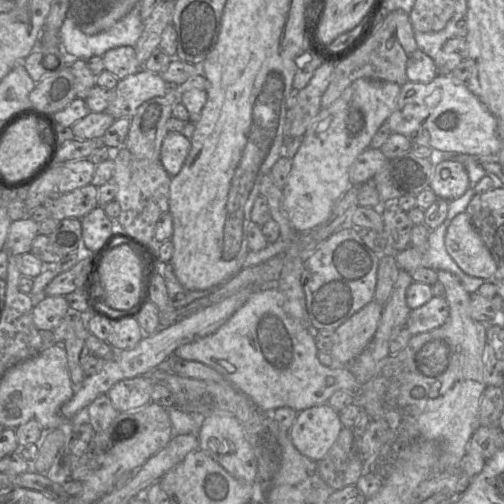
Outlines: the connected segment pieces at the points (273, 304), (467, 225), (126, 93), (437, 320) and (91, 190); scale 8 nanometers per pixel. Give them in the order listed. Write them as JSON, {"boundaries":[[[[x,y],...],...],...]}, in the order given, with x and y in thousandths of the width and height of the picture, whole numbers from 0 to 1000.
{"boundaries":[[[[546,565],[508,571],[492,595],[429,659],[353,688],[345,706],[423,730],[522,819],[538,821],[558,808],[595,817],[649,800],[653,790],[675,774],[702,782],[706,796],[716,764],[692,730],[655,732],[641,726],[629,708],[623,657],[571,627],[562,603],[563,589]]],[[[925,421],[905,427],[889,448],[883,490],[927,546],[976,556],[986,524]]],[[[280,135],[234,161],[226,177],[226,194],[208,222],[226,236],[260,236],[282,204],[304,192],[325,190],[333,179],[335,169],[317,145]]],[[[859,587],[845,603],[817,613],[806,649],[815,665],[827,665],[871,651],[891,631],[891,605],[883,589]]],[[[175,365],[121,385],[101,413],[93,413],[97,429],[111,438],[129,433],[165,433],[194,411],[192,377],[194,371]]]]}

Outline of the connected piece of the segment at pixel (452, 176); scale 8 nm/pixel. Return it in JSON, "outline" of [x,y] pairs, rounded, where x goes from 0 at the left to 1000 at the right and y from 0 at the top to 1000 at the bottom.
{"outline":[[[865,315],[859,323],[851,369],[867,393],[897,399],[919,389],[931,373],[931,347],[921,327],[883,315]]]}

